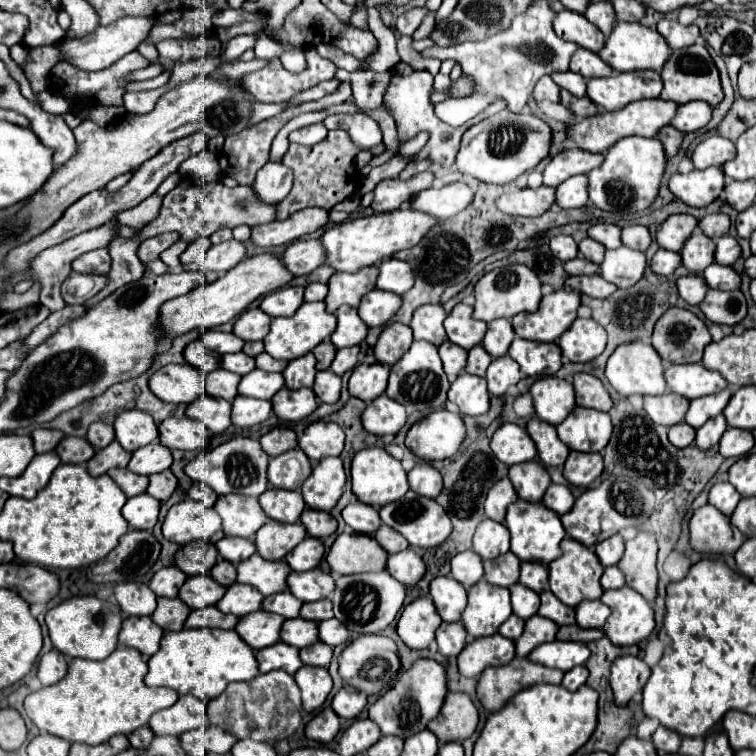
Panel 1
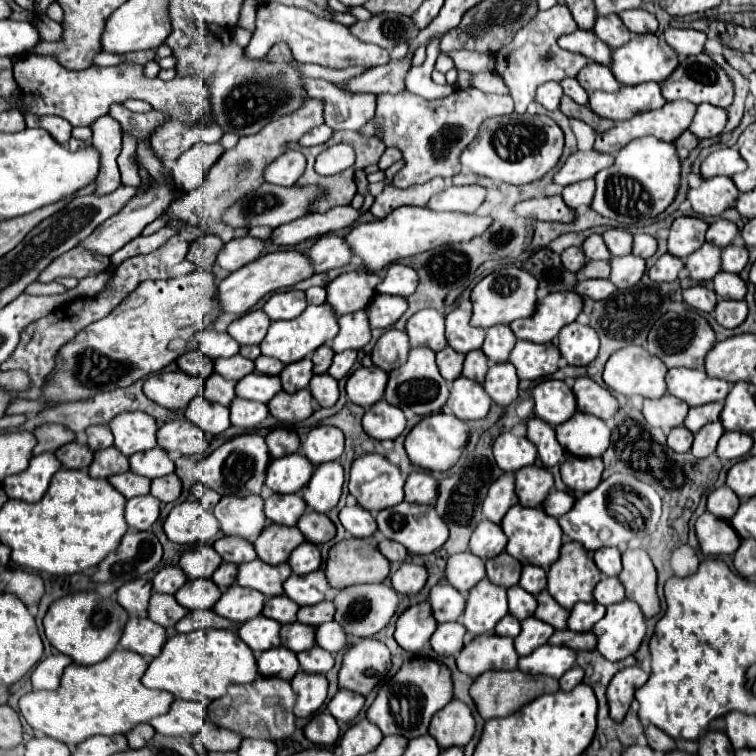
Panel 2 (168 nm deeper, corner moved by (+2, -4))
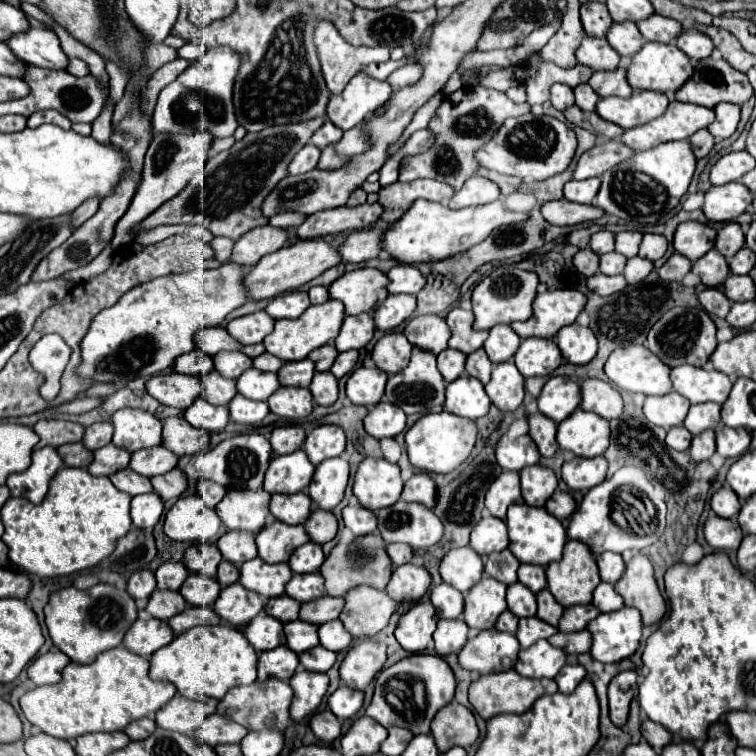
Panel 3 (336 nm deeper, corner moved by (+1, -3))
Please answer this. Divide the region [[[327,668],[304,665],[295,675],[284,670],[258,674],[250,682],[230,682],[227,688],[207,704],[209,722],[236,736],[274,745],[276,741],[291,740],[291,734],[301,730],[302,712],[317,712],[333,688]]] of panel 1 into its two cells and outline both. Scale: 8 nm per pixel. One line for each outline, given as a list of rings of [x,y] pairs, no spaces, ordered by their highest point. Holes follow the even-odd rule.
[[[304,665],[294,675],[295,682],[300,688],[302,709],[317,712],[333,688],[333,681],[327,668]]]
[[[284,670],[258,674],[250,682],[230,682],[227,688],[207,704],[209,722],[236,736],[238,740],[251,739],[274,745],[276,741],[291,740],[291,734],[301,730],[302,699],[294,675]]]

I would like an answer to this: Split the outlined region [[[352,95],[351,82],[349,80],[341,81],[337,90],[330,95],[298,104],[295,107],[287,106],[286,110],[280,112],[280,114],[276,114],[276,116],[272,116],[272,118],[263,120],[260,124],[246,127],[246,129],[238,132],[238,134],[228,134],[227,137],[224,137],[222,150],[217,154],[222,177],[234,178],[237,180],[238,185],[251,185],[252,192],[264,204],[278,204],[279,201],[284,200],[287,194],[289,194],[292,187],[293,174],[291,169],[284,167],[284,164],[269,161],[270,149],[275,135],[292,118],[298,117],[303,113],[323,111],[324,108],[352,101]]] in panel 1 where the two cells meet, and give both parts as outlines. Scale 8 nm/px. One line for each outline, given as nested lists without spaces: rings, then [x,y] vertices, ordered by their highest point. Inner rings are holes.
[[[349,80],[344,82],[341,81],[337,90],[330,95],[303,104],[298,104],[295,107],[287,106],[286,110],[280,112],[280,114],[276,114],[276,116],[272,116],[272,118],[263,120],[260,124],[246,127],[246,129],[242,130],[242,132],[238,132],[238,134],[228,134],[227,137],[224,137],[222,150],[217,154],[222,177],[234,178],[237,180],[238,185],[252,185],[253,181],[255,181],[257,171],[269,161],[270,149],[273,140],[275,139],[275,135],[277,135],[292,118],[298,117],[303,113],[323,111],[324,108],[352,101],[352,95],[351,82],[349,82]]]
[[[267,161],[257,171],[255,181],[251,185],[252,192],[264,204],[278,204],[289,194],[293,182],[292,170],[282,163]]]

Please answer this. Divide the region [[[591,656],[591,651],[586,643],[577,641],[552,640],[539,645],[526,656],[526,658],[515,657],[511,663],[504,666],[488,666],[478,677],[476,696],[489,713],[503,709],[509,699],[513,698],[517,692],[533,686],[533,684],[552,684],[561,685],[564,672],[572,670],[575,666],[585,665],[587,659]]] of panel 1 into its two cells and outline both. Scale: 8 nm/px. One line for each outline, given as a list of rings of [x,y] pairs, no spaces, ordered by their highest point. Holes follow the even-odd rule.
[[[555,639],[534,648],[526,657],[531,662],[538,662],[549,668],[558,668],[562,672],[568,672],[575,666],[585,665],[589,656],[591,656],[591,651],[586,643]]]
[[[515,657],[504,666],[488,666],[478,677],[476,696],[489,713],[503,709],[517,692],[533,684],[561,685],[564,672]]]

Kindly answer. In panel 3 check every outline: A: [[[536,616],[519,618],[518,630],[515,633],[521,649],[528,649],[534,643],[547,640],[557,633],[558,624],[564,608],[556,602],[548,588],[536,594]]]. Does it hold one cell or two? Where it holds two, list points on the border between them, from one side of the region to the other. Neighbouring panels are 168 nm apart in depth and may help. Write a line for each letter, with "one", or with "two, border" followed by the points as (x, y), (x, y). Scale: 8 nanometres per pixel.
A: two, border (534, 616), (545, 621), (556, 627)

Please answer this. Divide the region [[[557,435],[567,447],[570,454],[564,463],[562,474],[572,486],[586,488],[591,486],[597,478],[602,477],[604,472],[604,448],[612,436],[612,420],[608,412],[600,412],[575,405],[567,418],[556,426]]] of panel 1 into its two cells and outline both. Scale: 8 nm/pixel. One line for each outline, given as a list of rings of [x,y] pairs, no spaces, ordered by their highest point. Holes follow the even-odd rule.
[[[575,405],[567,418],[557,424],[556,430],[569,451],[603,453],[613,426],[608,412]]]
[[[570,451],[564,463],[562,474],[572,486],[586,488],[591,486],[604,472],[603,453]]]

